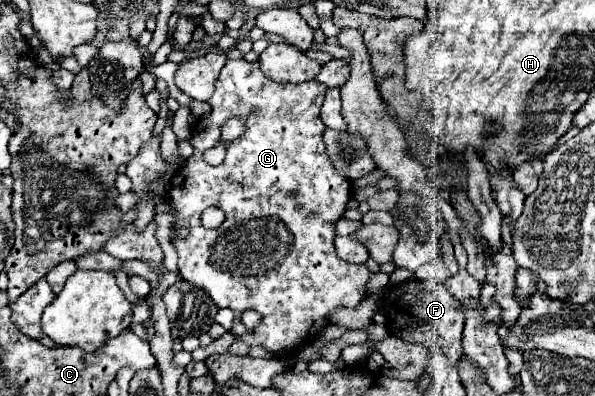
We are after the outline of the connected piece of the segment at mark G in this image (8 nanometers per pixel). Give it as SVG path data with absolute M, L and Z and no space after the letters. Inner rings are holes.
M244 59L228 61L216 81L212 99L208 101L212 113L196 123L190 137L196 153L186 159L182 169L170 179L170 199L178 215L190 223L188 237L174 243L178 251L178 271L184 281L204 287L218 307L234 311L232 333L240 339L230 347L228 353L232 355L244 357L244 353L254 345L264 345L274 353L292 351L304 341L304 337L316 337L324 327L328 327L328 315L336 307L356 307L366 297L370 271L366 265L344 263L338 259L334 249L336 221L346 211L352 185L336 173L322 141L326 127L320 119L320 107L326 89L328 87L318 81L282 85L268 79L260 71L258 63L248 63ZM254 107L260 109L256 115L250 113ZM232 117L244 117L246 131L238 141L226 143L224 163L220 167L210 167L202 159L202 153L218 143L218 125L224 125ZM208 207L220 207L226 213L226 221L216 231L200 225L200 215ZM246 309L254 309L262 315L262 321L254 331L248 331L242 325L242 313Z

